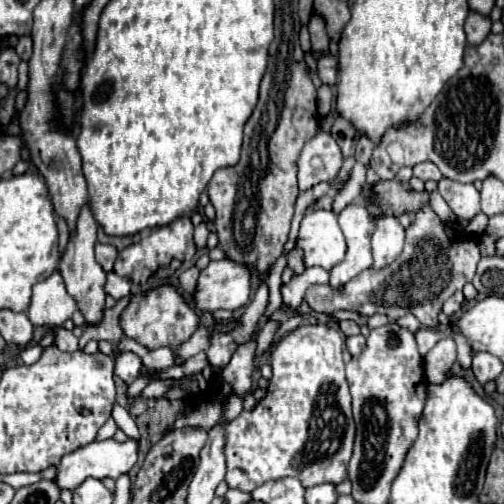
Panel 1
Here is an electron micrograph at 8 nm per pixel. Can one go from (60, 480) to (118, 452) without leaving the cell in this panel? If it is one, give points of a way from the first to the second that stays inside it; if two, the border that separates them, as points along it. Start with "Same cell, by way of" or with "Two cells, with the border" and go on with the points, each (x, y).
Same cell, by way of (93, 456)

